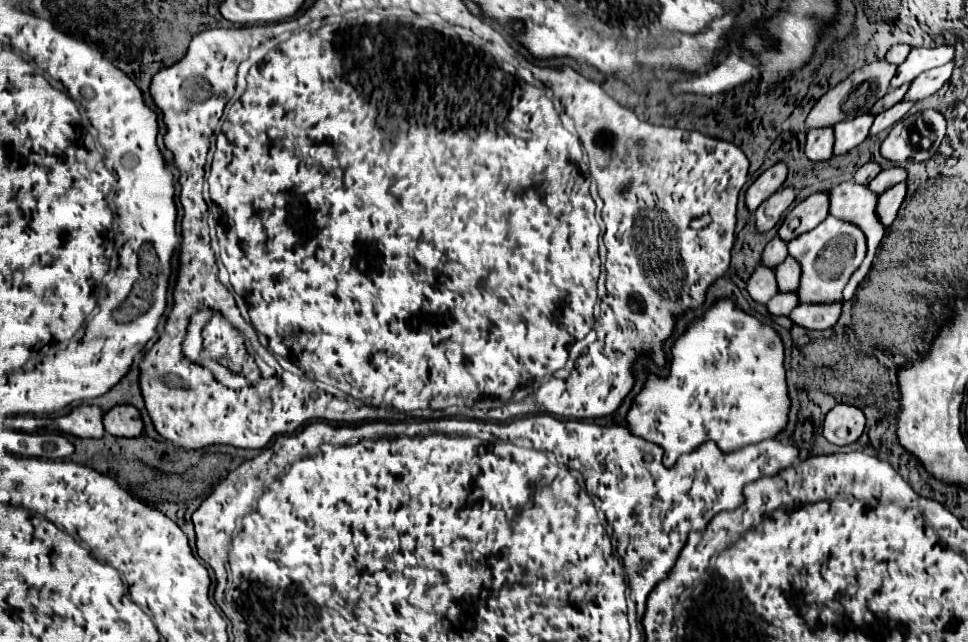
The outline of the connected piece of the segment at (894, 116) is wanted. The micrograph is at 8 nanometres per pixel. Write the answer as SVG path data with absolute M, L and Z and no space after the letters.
M898 102L898 104L894 104L892 108L880 112L880 114L874 118L874 124L872 124L872 128L870 128L870 136L876 136L876 134L880 134L882 130L890 128L892 124L896 124L898 120L902 120L902 116L904 116L912 106L914 106L914 102Z

